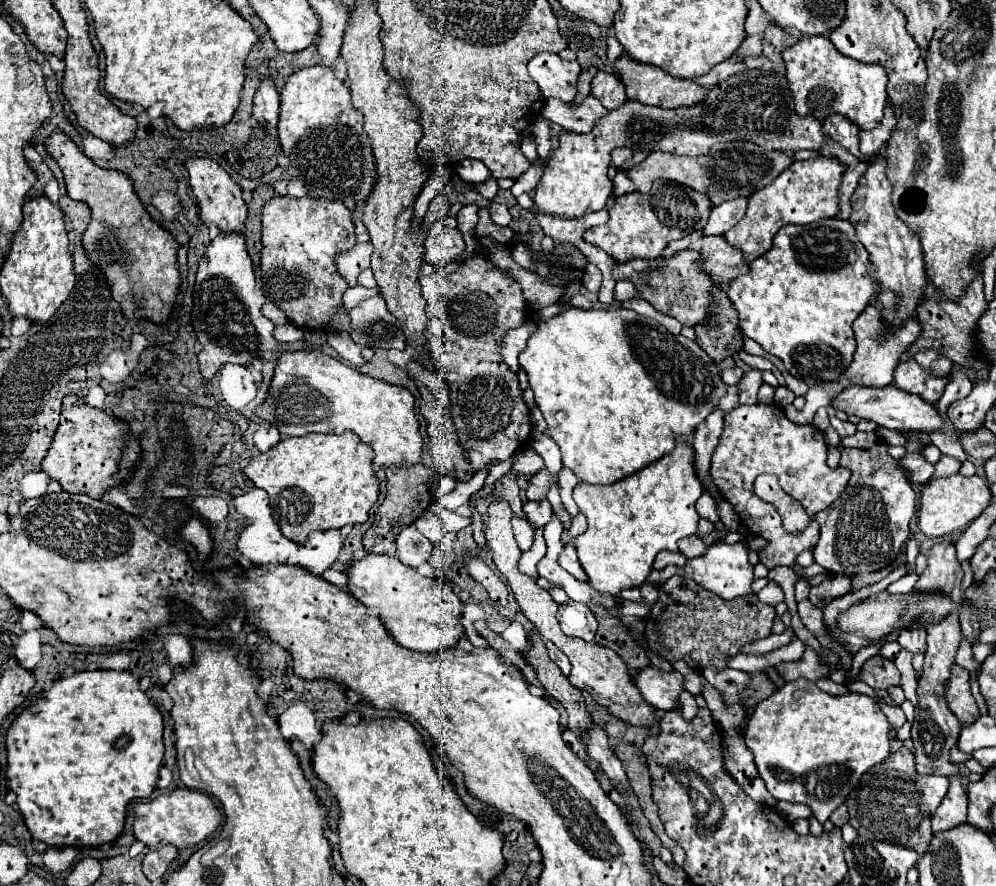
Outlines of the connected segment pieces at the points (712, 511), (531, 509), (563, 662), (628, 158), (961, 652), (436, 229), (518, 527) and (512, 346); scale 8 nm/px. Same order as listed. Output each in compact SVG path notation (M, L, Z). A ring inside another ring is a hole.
M704 493L700 499L698 499L698 503L696 503L696 511L698 511L698 515L700 517L704 517L704 519L708 519L708 521L718 521L718 513L716 513L716 503L714 503L714 499L708 495L708 493Z
M548 499L528 501L528 503L524 503L524 513L526 513L526 519L534 527L544 527L552 517L552 505L548 503Z
M544 639L544 645L546 645L546 649L548 649L548 655L550 655L550 659L562 669L562 673L568 677L570 675L570 661L568 661L568 657L564 655L564 653L556 653L554 655L554 647L550 647L550 641L546 641Z
M626 147L614 149L612 151L612 163L618 167L618 171L632 167L634 165L634 151L632 149L626 149Z
M962 639L962 643L960 643L956 663L958 663L960 667L964 667L966 671L970 671L970 677L972 677L972 679L978 679L978 675L980 675L980 663L974 659L974 655L972 655L972 647L966 645L964 639Z
M442 221L434 223L426 237L426 259L432 259L432 265L440 265L442 261L450 263L456 255L464 251L462 233L458 229L448 229Z
M514 515L512 517L512 529L514 529L514 535L516 535L518 547L522 551L528 551L530 545L532 545L532 541L534 541L534 527L524 517Z
M526 319L520 327L508 331L502 337L500 343L500 359L504 365L508 365L510 371L518 373L520 371L520 363L518 363L518 355L522 351L522 347L526 347L526 341L530 339L530 335L536 331L536 323L534 319Z

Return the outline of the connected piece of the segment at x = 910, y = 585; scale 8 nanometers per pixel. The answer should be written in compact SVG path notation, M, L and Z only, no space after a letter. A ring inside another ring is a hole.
M916 573L908 574L898 581L890 584L887 591L892 594L905 594L913 591L919 576Z

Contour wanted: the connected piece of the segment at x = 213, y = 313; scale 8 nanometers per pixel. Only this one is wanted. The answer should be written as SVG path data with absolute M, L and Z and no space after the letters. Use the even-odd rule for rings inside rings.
M220 231L204 251L194 285L192 325L202 347L198 353L200 373L206 379L212 379L226 363L250 365L256 357L272 359L280 343L272 337L274 323L262 315L262 305L264 293L256 287L254 265L246 251L244 233ZM250 321L254 321L254 325Z

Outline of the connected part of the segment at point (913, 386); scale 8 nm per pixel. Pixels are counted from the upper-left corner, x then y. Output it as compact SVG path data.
M914 359L900 361L894 369L894 385L906 393L922 397L926 403L936 405L944 393L948 377L934 377L926 369L922 369Z

